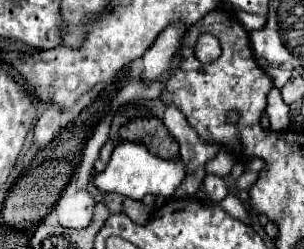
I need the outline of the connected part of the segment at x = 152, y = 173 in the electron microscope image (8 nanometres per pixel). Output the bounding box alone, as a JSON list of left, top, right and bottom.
[95,141,185,199]

